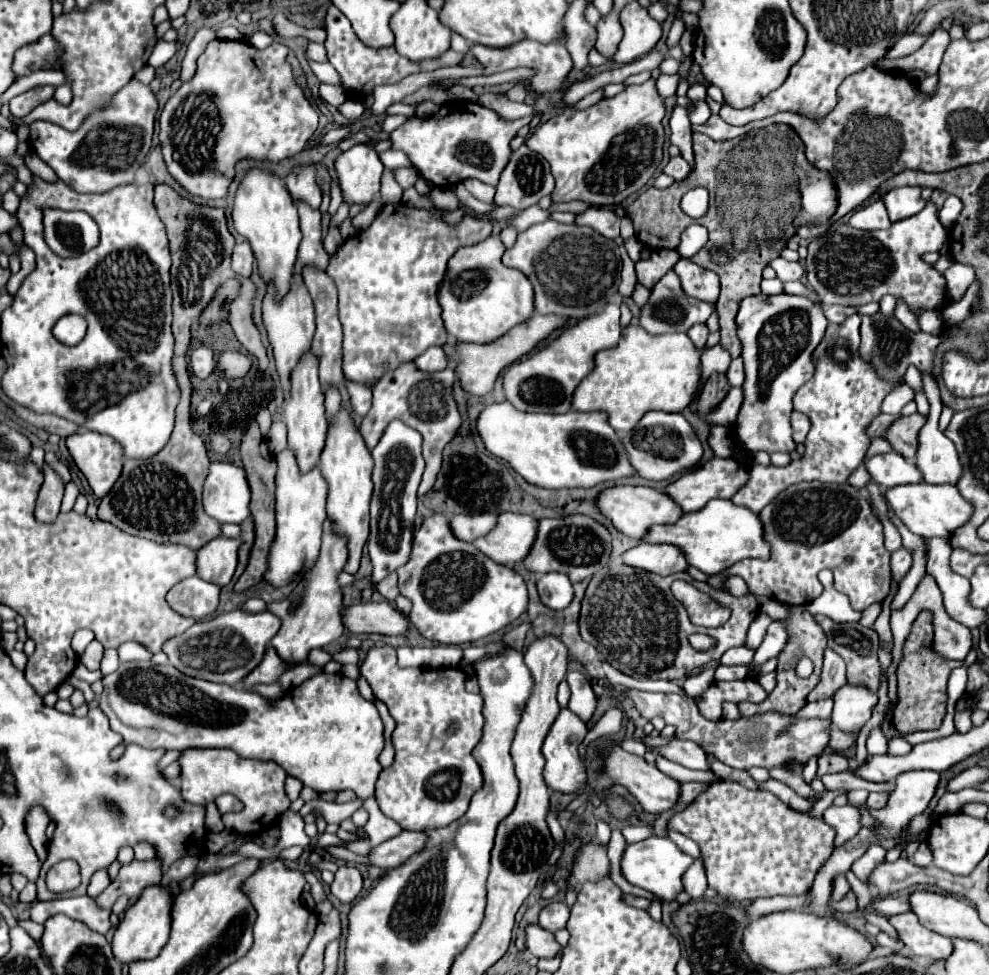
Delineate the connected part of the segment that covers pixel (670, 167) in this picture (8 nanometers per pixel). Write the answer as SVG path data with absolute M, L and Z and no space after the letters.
M683 156L671 158L671 160L667 162L667 166L663 168L663 174L671 176L673 180L683 180L683 178L687 178L687 174L689 174L689 164L683 160Z

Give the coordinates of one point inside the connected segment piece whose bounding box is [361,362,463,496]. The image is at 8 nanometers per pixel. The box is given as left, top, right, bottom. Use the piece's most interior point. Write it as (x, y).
(424, 400)

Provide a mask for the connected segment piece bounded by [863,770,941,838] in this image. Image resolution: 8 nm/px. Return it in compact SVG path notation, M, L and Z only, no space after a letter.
M931 770L901 774L901 778L895 780L895 790L891 792L885 808L874 810L864 803L863 806L881 824L879 836L883 836L883 838L895 836L903 826L909 824L909 820L915 814L921 814L929 806L933 794L937 790L939 778L941 778L941 774L931 772Z

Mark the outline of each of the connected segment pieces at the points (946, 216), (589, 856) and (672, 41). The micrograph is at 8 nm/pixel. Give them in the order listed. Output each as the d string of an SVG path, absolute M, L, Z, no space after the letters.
M949 196L949 198L945 200L945 204L943 204L943 208L939 210L939 220L941 220L941 224L943 224L943 226L951 226L951 224L957 220L957 216L961 214L961 210L963 210L963 202L961 202L957 196Z
M587 842L583 844L573 862L573 870L567 878L567 890L565 890L565 904L573 906L577 900L577 892L585 882L599 882L605 876L609 876L609 858L607 858L607 846L601 846L599 842Z
M677 14L677 16L675 16L675 20L673 20L673 26L671 26L671 30L669 30L669 36L667 36L667 46L669 46L669 48L673 48L673 46L677 46L677 44L679 44L679 38L681 38L683 30L685 30L683 20L681 20L681 18L679 18L679 14Z

